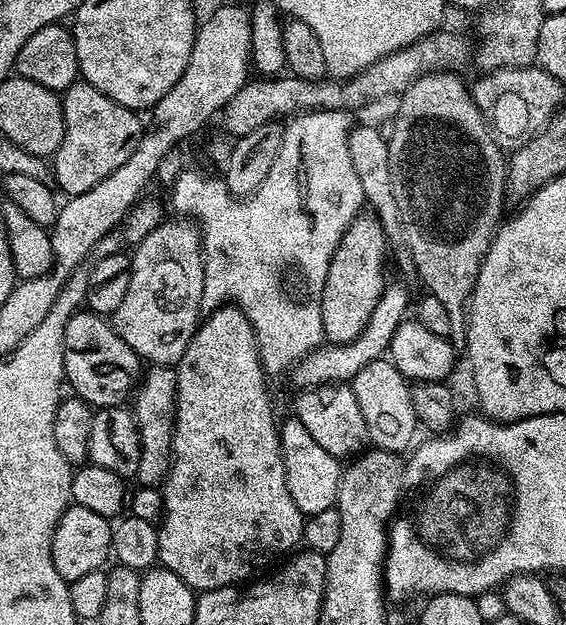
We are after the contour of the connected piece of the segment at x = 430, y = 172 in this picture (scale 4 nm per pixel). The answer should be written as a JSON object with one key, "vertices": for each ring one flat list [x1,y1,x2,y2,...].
{"vertices":[[443,71,440,73,428,73,420,79,410,84,398,99,398,109,394,119,392,133,388,135,388,169,389,179,392,183,393,198,396,199,397,211,400,214,402,239,404,239,411,255,412,261,423,281,429,288,429,296,440,300,440,303,447,309,449,321,449,335,447,341,453,346,455,352,462,353,466,350,467,345,467,323,469,321,469,306,471,295,474,293,476,279,479,277,479,267,485,253,490,248,490,242,497,230,498,218,500,211,500,201,504,198,505,177,507,171,506,157,503,150,491,138,490,130,483,121,479,109,474,104,471,90,465,87,463,81,452,71]]}

